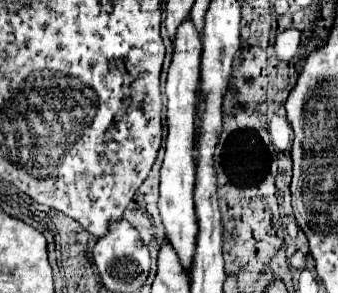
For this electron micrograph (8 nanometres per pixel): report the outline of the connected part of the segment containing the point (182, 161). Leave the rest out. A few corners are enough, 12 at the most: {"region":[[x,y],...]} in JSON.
{"region":[[183,21],[167,73],[159,211],[189,271],[201,37]]}

